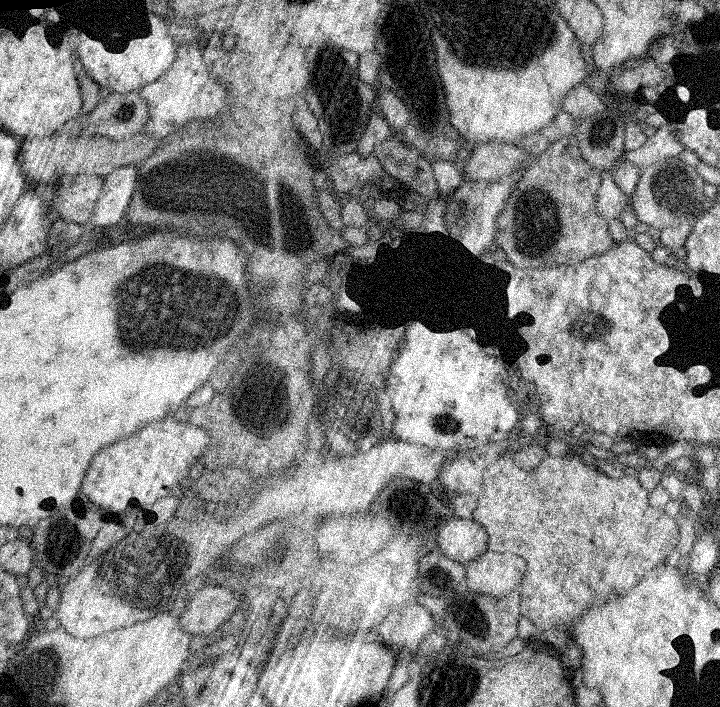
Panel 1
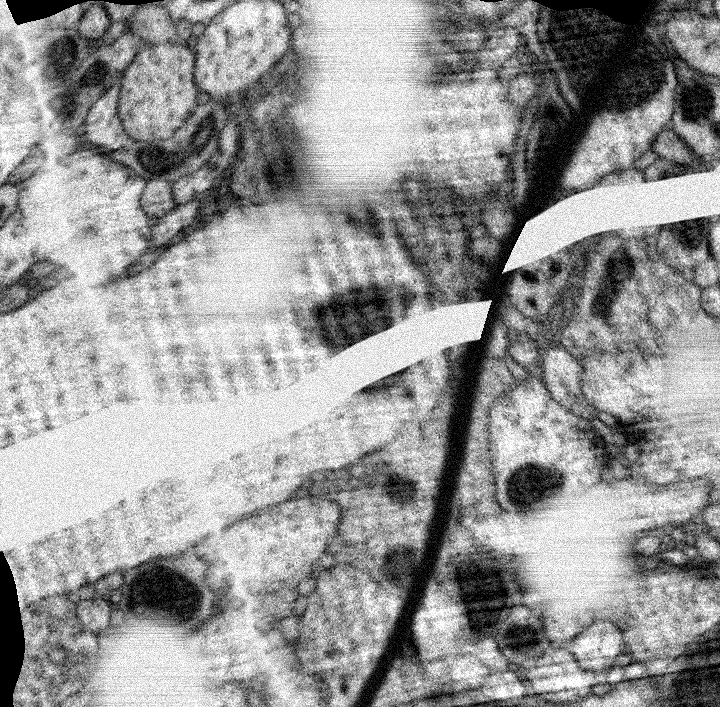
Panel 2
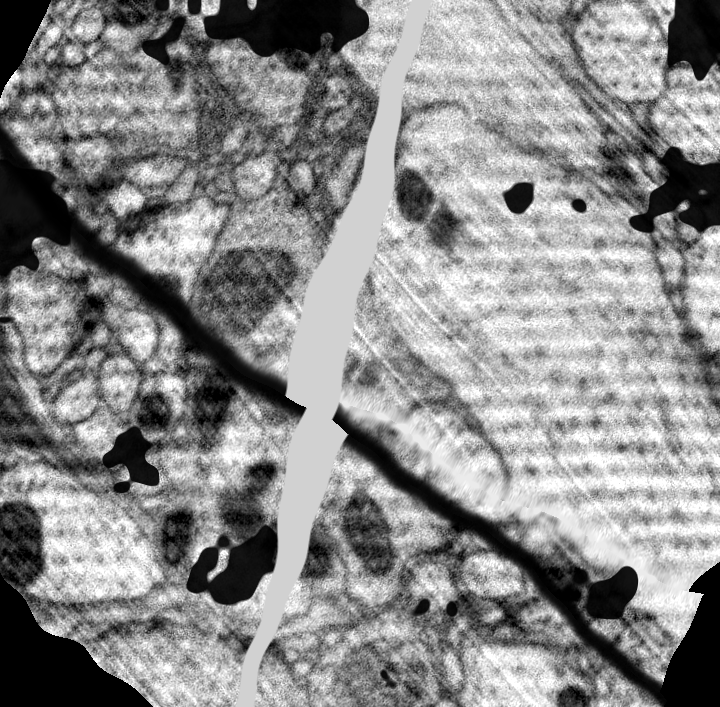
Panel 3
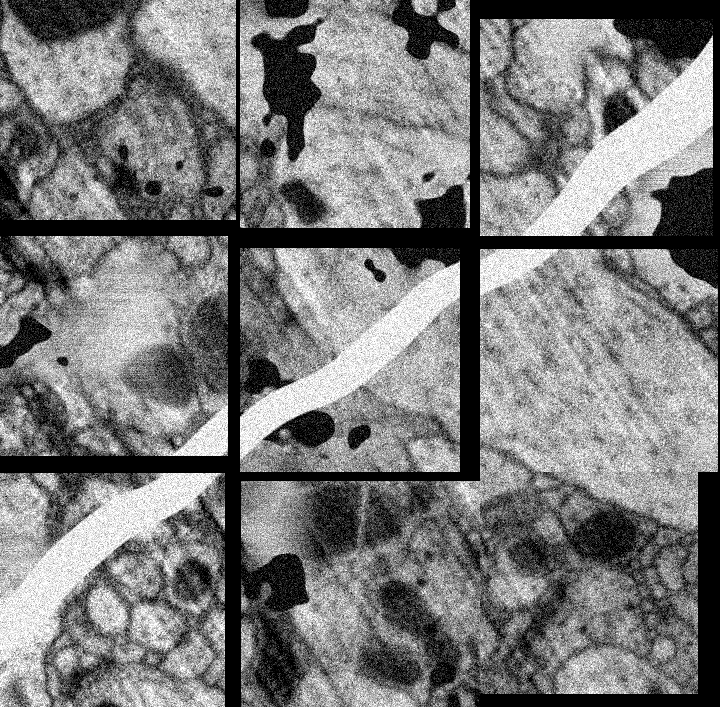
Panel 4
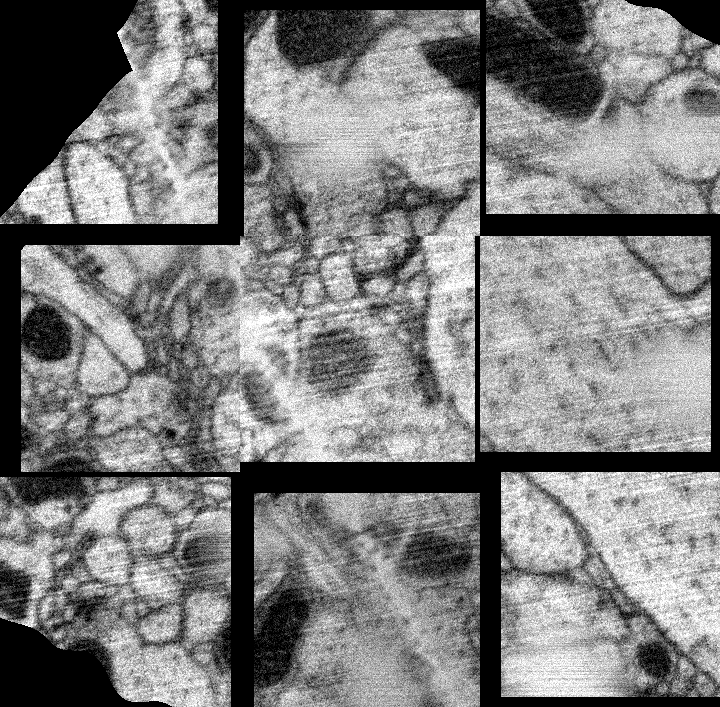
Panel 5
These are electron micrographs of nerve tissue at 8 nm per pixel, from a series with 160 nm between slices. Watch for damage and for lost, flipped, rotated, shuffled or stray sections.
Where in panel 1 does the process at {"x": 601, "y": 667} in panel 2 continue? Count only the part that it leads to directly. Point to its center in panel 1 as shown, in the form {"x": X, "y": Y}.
{"x": 496, "y": 573}

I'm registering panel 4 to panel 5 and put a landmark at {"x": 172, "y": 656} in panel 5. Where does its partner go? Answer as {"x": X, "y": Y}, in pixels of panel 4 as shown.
{"x": 192, "y": 699}

